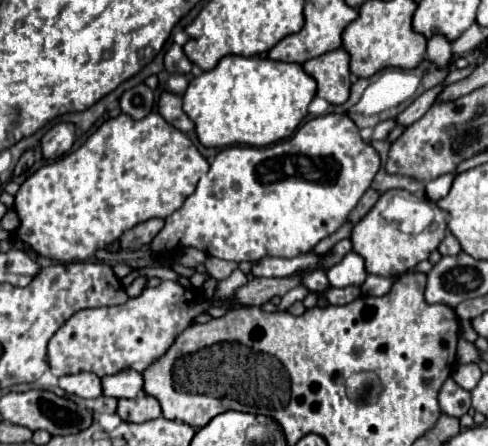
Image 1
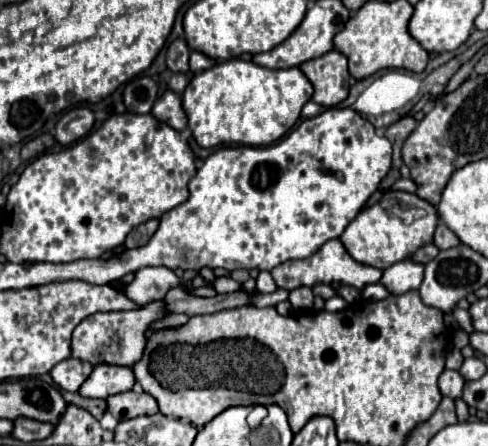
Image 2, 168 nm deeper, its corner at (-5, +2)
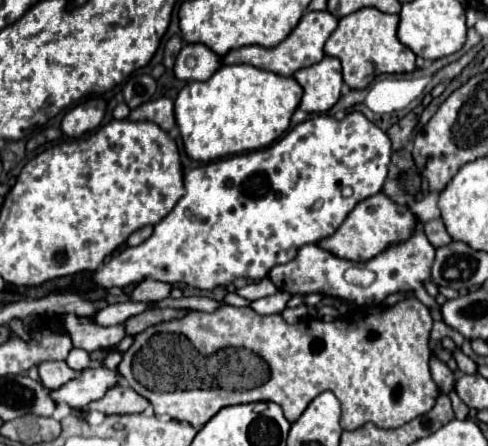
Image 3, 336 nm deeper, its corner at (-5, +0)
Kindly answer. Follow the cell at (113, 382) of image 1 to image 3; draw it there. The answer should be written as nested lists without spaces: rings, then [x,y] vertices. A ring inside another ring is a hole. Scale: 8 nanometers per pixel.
[[[87,368],[81,376],[69,380],[57,390],[49,390],[55,404],[67,404],[83,410],[89,402],[99,400],[111,386],[117,384],[117,372],[107,368]]]

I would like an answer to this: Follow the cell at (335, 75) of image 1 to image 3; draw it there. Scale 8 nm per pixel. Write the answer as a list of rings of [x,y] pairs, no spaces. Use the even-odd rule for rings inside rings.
[[[325,56],[319,64],[297,70],[293,78],[303,88],[299,108],[307,114],[311,112],[323,114],[331,110],[341,96],[343,76],[341,76],[341,62],[337,58]]]

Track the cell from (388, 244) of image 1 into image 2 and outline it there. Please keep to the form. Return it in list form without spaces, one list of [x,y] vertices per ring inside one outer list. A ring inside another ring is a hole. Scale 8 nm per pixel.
[[[393,190],[389,192],[391,196],[407,202],[407,204],[413,204],[413,206],[419,206],[427,212],[427,216],[415,220],[413,224],[405,226],[401,220],[397,218],[389,218],[383,208],[379,204],[371,206],[371,208],[365,208],[357,214],[357,218],[345,228],[345,232],[339,236],[343,246],[347,248],[347,252],[359,262],[359,264],[365,264],[365,266],[373,266],[373,268],[379,268],[379,270],[385,270],[389,268],[391,264],[395,262],[401,262],[401,260],[407,260],[409,256],[413,256],[421,246],[425,244],[431,244],[433,242],[433,234],[435,234],[435,228],[439,224],[439,216],[437,216],[437,210],[435,206],[431,206],[427,200],[421,200],[417,194],[409,194],[409,192],[399,192],[399,190]]]

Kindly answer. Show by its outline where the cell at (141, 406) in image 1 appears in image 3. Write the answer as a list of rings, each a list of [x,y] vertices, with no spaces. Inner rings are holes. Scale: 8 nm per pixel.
[[[113,386],[107,390],[107,394],[99,400],[93,400],[87,404],[89,410],[99,410],[103,414],[139,414],[149,406],[149,402],[139,396],[129,386]]]

